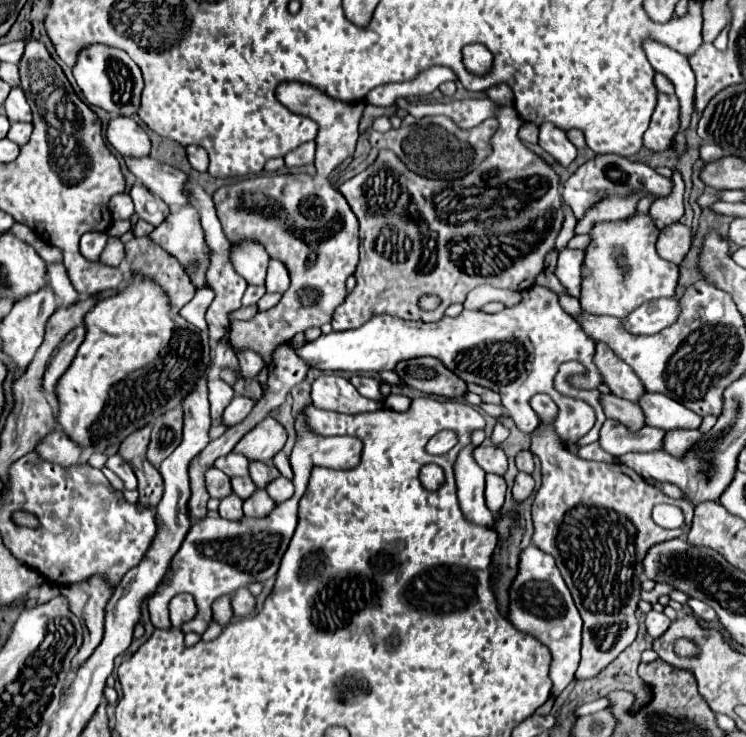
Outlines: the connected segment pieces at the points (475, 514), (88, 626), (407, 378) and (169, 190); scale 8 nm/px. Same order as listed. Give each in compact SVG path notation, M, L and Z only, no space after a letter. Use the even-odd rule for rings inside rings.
M468 444L460 452L456 466L454 466L460 508L462 508L464 516L470 518L470 522L492 528L494 514L488 510L488 506L484 502L484 476L486 476L486 472L474 462L472 450L474 450L474 446Z
M92 576L82 582L60 586L60 592L70 600L70 610L84 622L84 644L74 656L74 668L90 658L104 634L104 608L112 596L112 586L102 576Z
M414 358L398 364L394 370L404 384L434 396L444 398L462 398L466 390L466 382L462 382L454 372L450 372L440 360L436 358Z
M124 156L124 162L128 170L136 176L138 182L142 182L150 192L160 196L168 206L184 206L188 204L188 196L184 192L184 180L188 178L182 170L158 164L150 156Z

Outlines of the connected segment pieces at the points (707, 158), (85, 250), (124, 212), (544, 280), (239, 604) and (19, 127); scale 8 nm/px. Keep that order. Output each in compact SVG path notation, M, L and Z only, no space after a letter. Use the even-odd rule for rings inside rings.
M704 144L704 146L700 148L700 158L702 158L704 162L716 162L716 160L720 160L722 156L726 156L726 152L724 152L718 144Z
M94 231L86 232L82 238L80 238L80 252L86 260L98 260L104 246L108 242L108 234L106 232Z
M118 194L110 200L112 206L112 214L116 214L118 218L130 218L134 214L134 204L130 200L128 194Z
M542 272L542 274L536 278L536 284L538 284L538 286L548 286L548 288L552 288L556 294L568 294L566 288L560 284L560 280L558 280L552 272Z
M240 588L232 596L232 608L236 616L248 616L254 610L254 604L256 604L256 598L250 594L248 588Z
M14 122L14 124L10 126L8 138L10 138L12 142L16 142L18 146L24 146L24 144L28 142L30 134L32 134L32 124L26 124L26 122Z

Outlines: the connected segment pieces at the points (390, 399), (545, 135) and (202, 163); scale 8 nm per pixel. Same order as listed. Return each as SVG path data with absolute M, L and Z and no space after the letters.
M390 394L390 396L386 396L384 406L386 406L386 408L392 408L392 410L396 410L396 412L398 412L398 410L404 412L404 408L410 406L410 400L408 400L406 396L402 396L402 394Z
M550 122L540 124L540 134L538 134L538 144L552 154L562 166L568 166L576 158L576 146L568 140L566 132L556 128Z
M188 146L186 148L186 156L188 156L188 162L194 170L198 172L206 172L208 170L208 154L204 148L200 146Z

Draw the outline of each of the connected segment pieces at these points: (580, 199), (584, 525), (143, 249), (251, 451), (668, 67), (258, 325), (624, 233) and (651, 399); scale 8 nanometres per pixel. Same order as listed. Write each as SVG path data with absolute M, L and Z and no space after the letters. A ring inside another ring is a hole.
M596 156L594 160L582 164L562 186L562 198L564 204L572 208L576 214L574 218L580 220L582 214L586 214L588 208L592 208L596 202L608 198L608 196L630 196L630 194L654 194L656 198L666 198L672 192L672 180L660 176L656 170L652 170L646 164L630 162L622 156ZM596 190L596 192L592 192Z
M546 394L532 396L530 406L540 418L538 428L532 432L532 452L542 462L542 486L532 504L532 540L540 550L554 556L584 620L582 660L576 678L588 680L602 672L636 638L636 608L646 552L660 542L688 534L688 526L680 530L660 528L652 520L652 508L662 502L674 504L684 512L686 522L692 522L694 506L666 496L620 462L606 464L574 456L554 430L558 406Z
M148 236L134 238L126 244L126 260L130 262L132 272L146 274L160 286L166 286L172 306L182 308L194 298L196 288L190 284L190 278L182 264Z
M272 416L256 424L242 440L234 446L234 452L244 454L248 460L270 462L286 444L286 430Z
M646 42L646 54L650 64L656 72L668 76L672 84L676 86L676 96L680 102L680 128L678 132L686 132L690 126L690 116L694 112L694 72L690 68L690 62L680 52L674 52L662 44Z
M280 174L280 176L254 176L240 180L230 186L222 186L214 192L214 204L218 218L222 222L226 238L236 244L242 238L258 240L270 256L282 260L290 268L290 288L284 292L282 300L266 310L258 312L252 320L232 320L230 342L238 352L254 350L264 358L266 364L272 362L272 352L288 344L298 332L304 332L314 326L322 326L332 320L334 310L346 300L346 278L354 274L358 264L358 218L350 210L346 198L328 182L326 176L308 176L308 174Z
M648 214L632 216L628 220L618 220L618 222L600 222L592 228L590 232L592 244L586 250L584 266L582 266L582 292L580 292L580 304L584 312L588 314L608 314L608 316L618 316L626 318L632 310L636 310L640 304L646 300L656 300L664 296L672 296L676 282L678 282L678 266L670 264L668 260L662 260L656 252L656 238L658 230Z
M650 394L642 396L642 402L638 402L642 410L646 412L646 424L656 426L662 430L678 430L678 428L698 428L702 418L694 412L690 412L680 402L668 398L666 394Z

